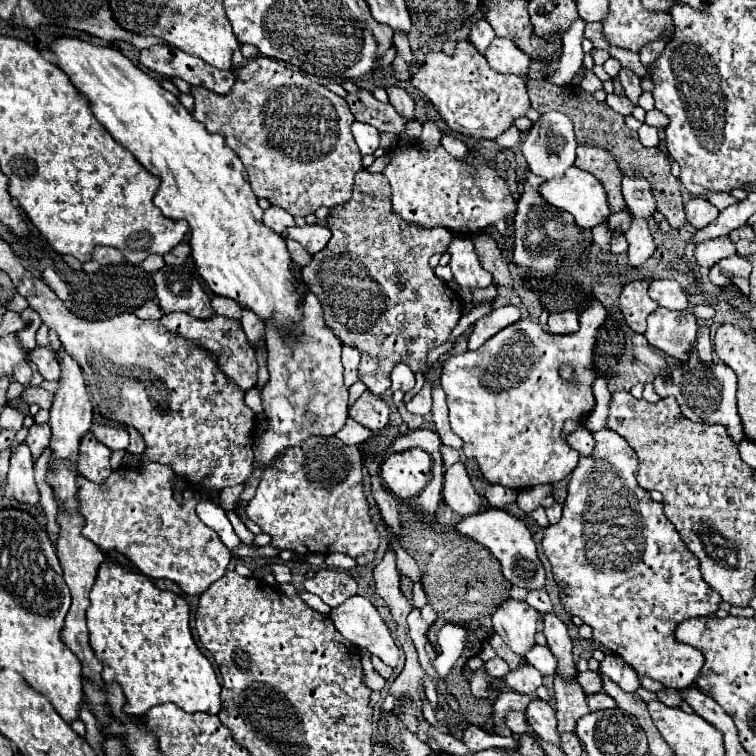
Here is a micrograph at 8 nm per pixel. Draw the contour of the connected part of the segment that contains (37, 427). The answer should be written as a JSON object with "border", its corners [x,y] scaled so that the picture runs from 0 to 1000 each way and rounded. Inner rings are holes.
{"border":[[[44,561],[38,566],[36,587],[41,590],[44,606],[49,606],[54,601],[54,595],[65,587],[65,582],[67,582],[67,563],[65,561]]]}

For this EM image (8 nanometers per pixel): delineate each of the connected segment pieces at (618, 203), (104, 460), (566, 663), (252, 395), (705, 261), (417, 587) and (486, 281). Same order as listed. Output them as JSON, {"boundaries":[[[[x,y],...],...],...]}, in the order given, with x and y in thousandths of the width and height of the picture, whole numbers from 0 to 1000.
{"boundaries":[[[[766,193],[763,196],[763,212],[761,220],[787,230],[806,259],[806,272],[811,272],[811,280],[827,278],[827,265],[821,259],[821,225],[816,222],[816,214],[803,204],[803,198],[782,196],[782,193]]],[[[115,571],[104,585],[102,619],[112,632],[136,638],[147,627],[144,603],[147,603],[147,595],[136,590],[136,585],[128,585],[128,579],[120,571]]],[[[731,810],[718,812],[718,839],[724,841],[726,857],[739,876],[737,892],[742,892],[745,897],[758,897],[758,892],[761,892],[761,876],[758,876],[758,865],[755,865],[758,854],[755,854],[755,844],[750,839],[747,823]]],[[[332,513],[324,520],[323,525],[325,536],[339,548],[348,544],[344,517],[339,513]]],[[[959,312],[919,323],[919,341],[933,354],[946,352],[946,347],[951,347],[954,341],[962,341],[967,336],[975,336],[975,333],[972,333],[970,320],[964,315],[959,315]]],[[[550,770],[546,774],[545,795],[546,795],[546,802],[553,806],[557,806],[560,802],[562,802],[566,798],[565,788],[562,783],[560,783],[560,776],[556,770]]],[[[602,312],[591,333],[597,336],[597,349],[594,352],[599,357],[599,368],[607,376],[610,394],[615,399],[626,397],[626,384],[628,381],[644,381],[644,378],[652,376],[652,365],[631,344],[623,315]]]]}

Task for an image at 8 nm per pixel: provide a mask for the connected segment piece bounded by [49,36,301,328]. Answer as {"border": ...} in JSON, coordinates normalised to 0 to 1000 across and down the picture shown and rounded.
{"border":[[[78,48],[65,56],[73,74],[73,85],[94,103],[94,111],[118,132],[118,143],[126,156],[144,172],[144,177],[165,193],[200,230],[213,238],[213,246],[202,262],[205,272],[229,291],[247,291],[253,302],[253,339],[261,349],[263,365],[274,378],[292,392],[303,392],[316,399],[316,405],[332,407],[345,423],[361,421],[369,434],[388,431],[398,421],[398,389],[390,381],[390,368],[385,362],[385,339],[377,325],[377,315],[345,291],[348,278],[340,270],[329,238],[324,235],[324,222],[316,206],[298,190],[292,177],[276,177],[274,169],[255,156],[255,151],[221,122],[202,101],[181,90],[168,74],[147,61],[128,61],[123,56],[110,56],[97,48]]]}

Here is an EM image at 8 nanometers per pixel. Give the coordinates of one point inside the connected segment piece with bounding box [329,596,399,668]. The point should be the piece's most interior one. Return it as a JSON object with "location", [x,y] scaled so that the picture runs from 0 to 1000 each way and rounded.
{"location":[472,820]}

